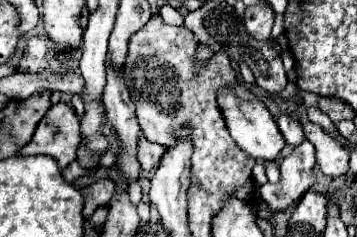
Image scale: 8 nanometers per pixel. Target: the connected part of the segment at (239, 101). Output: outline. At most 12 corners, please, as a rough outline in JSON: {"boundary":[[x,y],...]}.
{"boundary":[[244,85],[220,93],[232,139],[254,159],[276,161],[286,141]]}

